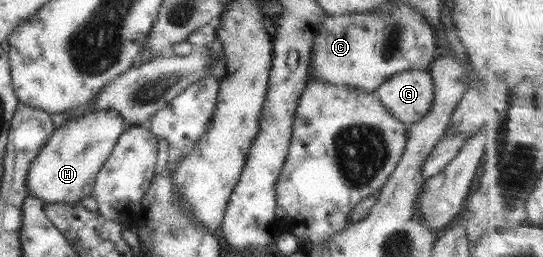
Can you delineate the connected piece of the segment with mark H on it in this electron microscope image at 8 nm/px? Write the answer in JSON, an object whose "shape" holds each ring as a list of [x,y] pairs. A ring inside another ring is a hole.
{"shape":[[[114,109],[94,110],[56,127],[40,154],[33,158],[25,176],[28,194],[39,198],[44,204],[81,204],[82,198],[93,194],[97,174],[104,168],[126,127],[123,115]]]}

